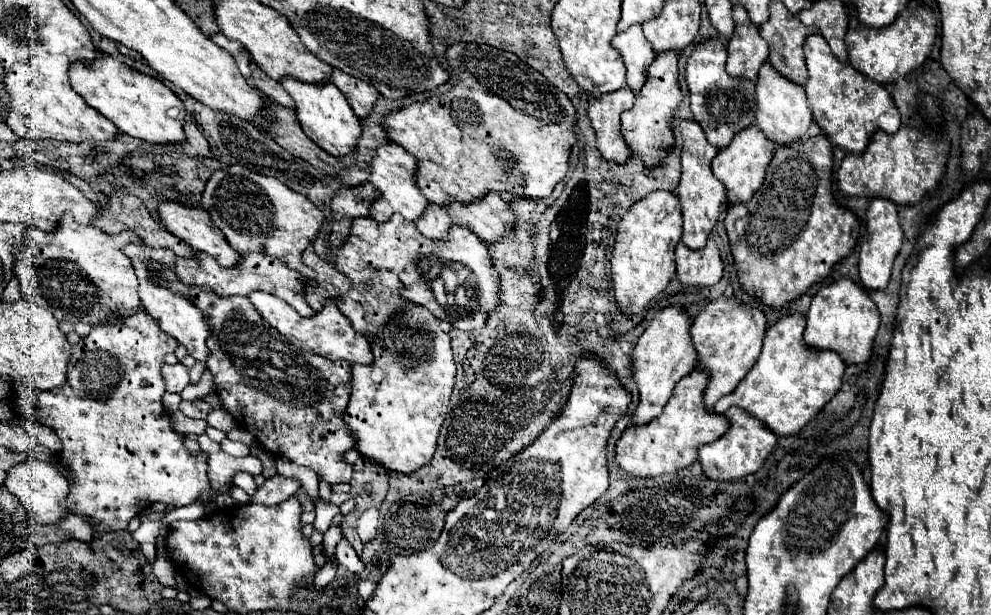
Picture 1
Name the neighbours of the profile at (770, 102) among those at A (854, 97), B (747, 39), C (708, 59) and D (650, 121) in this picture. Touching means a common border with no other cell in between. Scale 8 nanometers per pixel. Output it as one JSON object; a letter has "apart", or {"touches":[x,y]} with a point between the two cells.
{"A":{"touches":[807,103]},"B":{"touches":[759,69]},"C":{"touches":[754,102]},"D":"apart"}

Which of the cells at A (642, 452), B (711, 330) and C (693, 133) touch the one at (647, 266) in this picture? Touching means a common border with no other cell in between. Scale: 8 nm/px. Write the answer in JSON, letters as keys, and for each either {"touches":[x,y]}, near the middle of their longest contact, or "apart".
{"A":"apart","B":"apart","C":{"touches":[681,215]}}

